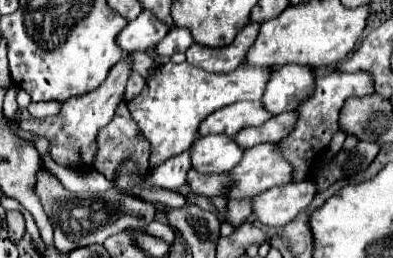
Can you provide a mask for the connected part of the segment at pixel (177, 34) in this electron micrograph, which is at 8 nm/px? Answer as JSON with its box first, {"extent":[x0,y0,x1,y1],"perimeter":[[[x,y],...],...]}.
{"extent":[156,27,194,55],"perimeter":[[[174,27],[172,31],[168,31],[168,35],[156,45],[156,51],[158,51],[158,55],[172,55],[172,53],[184,53],[190,45],[194,43],[194,39],[192,39],[192,35],[190,35],[190,31],[188,29],[184,29],[184,27]]]}

